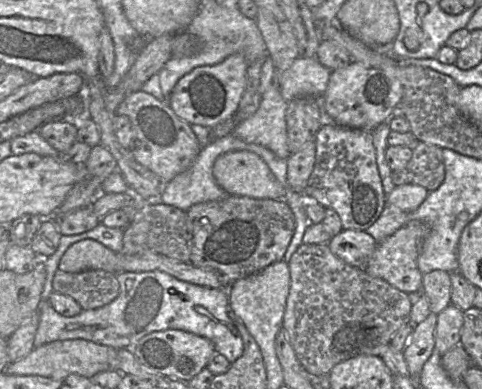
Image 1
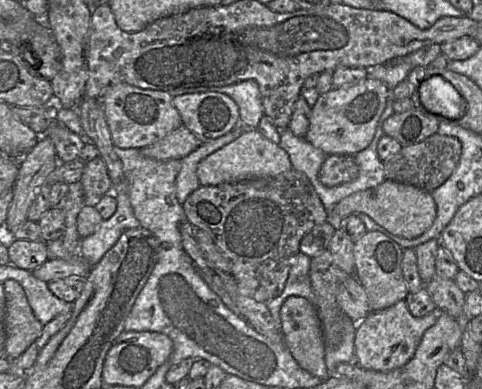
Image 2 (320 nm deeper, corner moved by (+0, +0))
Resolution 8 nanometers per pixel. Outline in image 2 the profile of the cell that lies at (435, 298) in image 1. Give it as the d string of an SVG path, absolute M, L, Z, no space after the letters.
M405 300L393 306L370 313L356 324L354 338L354 363L366 370L391 371L406 364L415 354L424 332L437 321L437 312L414 317Z

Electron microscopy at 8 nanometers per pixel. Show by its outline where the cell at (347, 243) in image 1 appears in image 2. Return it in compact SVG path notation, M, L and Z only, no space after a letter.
M366 231L353 245L354 276L364 288L372 312L389 308L405 300L409 293L402 274L403 249L379 231Z

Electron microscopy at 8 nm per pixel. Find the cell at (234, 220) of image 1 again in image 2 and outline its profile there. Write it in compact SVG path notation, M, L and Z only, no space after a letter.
M293 168L275 177L200 185L182 204L186 220L194 228L205 231L231 264L231 275L239 291L256 301L266 303L279 296L285 286L292 264L305 234L315 226L331 221L307 176Z

